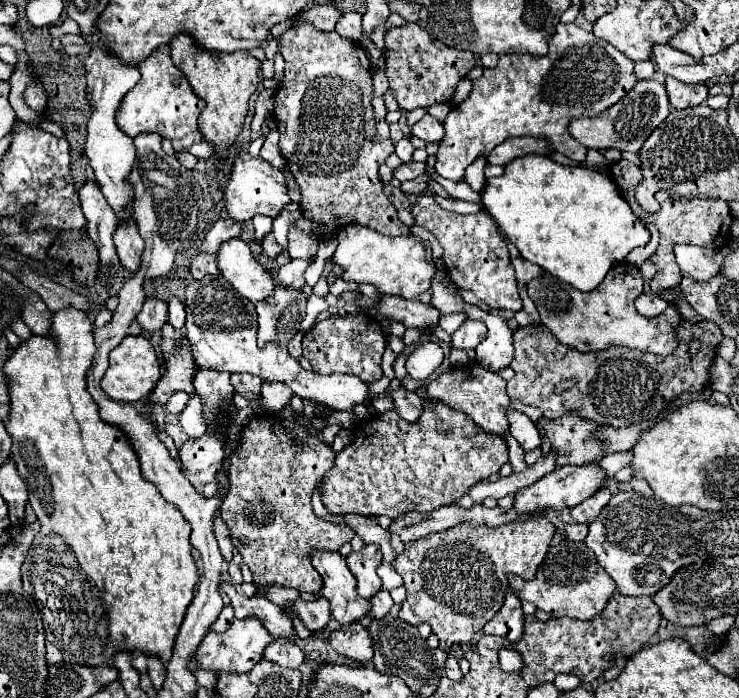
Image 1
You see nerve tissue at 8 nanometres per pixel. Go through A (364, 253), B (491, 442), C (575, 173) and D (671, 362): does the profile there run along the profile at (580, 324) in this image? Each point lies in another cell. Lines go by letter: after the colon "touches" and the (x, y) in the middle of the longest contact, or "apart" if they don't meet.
A: apart
B: apart
C: touches (578, 288)
D: touches (615, 345)

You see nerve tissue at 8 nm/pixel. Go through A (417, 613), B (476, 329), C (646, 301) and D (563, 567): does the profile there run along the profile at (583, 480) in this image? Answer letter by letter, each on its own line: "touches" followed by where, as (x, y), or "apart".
A: touches (530, 515)
B: apart
C: apart
D: apart

